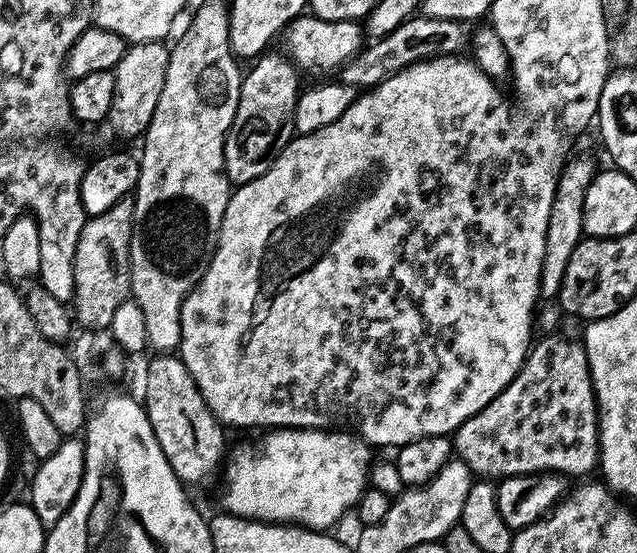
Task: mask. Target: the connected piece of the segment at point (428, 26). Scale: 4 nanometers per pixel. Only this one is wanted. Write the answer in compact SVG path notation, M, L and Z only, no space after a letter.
M408 18L396 29L392 29L388 37L367 42L356 57L342 66L341 82L355 89L379 87L385 79L392 78L413 63L422 63L425 59L443 59L445 55L457 56L461 52L458 50L465 48L468 43L468 31L465 29L456 20Z

